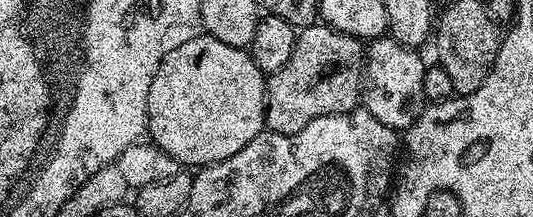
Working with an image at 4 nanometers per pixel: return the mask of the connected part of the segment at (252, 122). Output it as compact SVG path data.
M200 33L192 41L184 41L164 57L148 89L148 135L179 165L201 169L209 163L219 163L232 153L240 153L252 137L264 130L266 121L266 84L262 71L254 64L249 50L224 45L224 41Z

